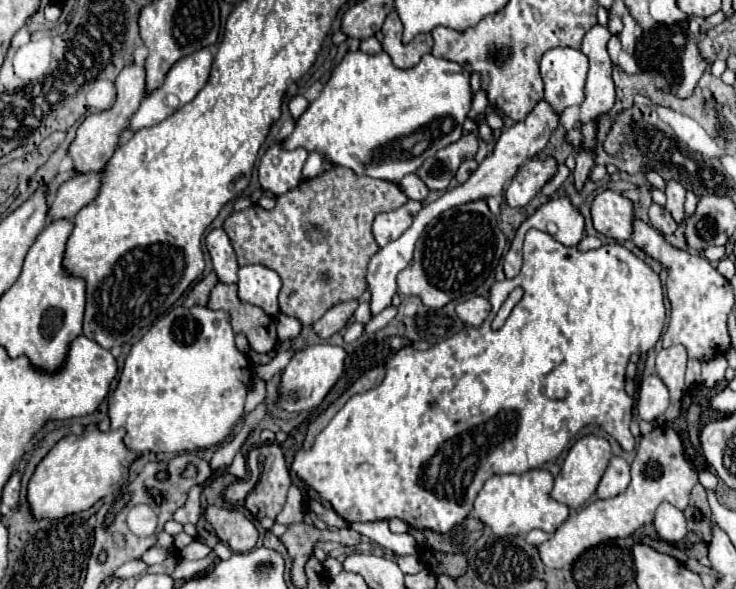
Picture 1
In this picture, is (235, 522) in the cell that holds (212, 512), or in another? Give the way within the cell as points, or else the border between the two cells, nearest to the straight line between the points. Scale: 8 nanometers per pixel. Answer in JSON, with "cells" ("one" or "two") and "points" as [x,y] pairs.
{"cells":"one","points":[[222,517]]}

